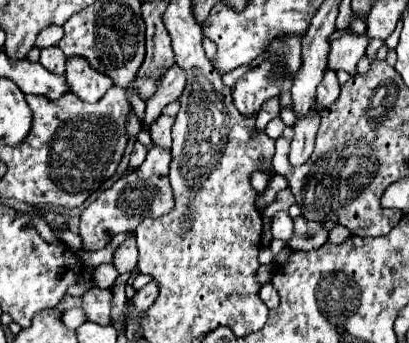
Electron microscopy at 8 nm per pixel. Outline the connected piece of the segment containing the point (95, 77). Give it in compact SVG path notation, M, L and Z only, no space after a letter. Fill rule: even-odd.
M67 57L67 71L65 71L69 89L75 95L81 95L81 99L87 99L89 103L99 101L101 95L109 91L113 81L107 75L101 75L99 71L93 71L85 57Z

